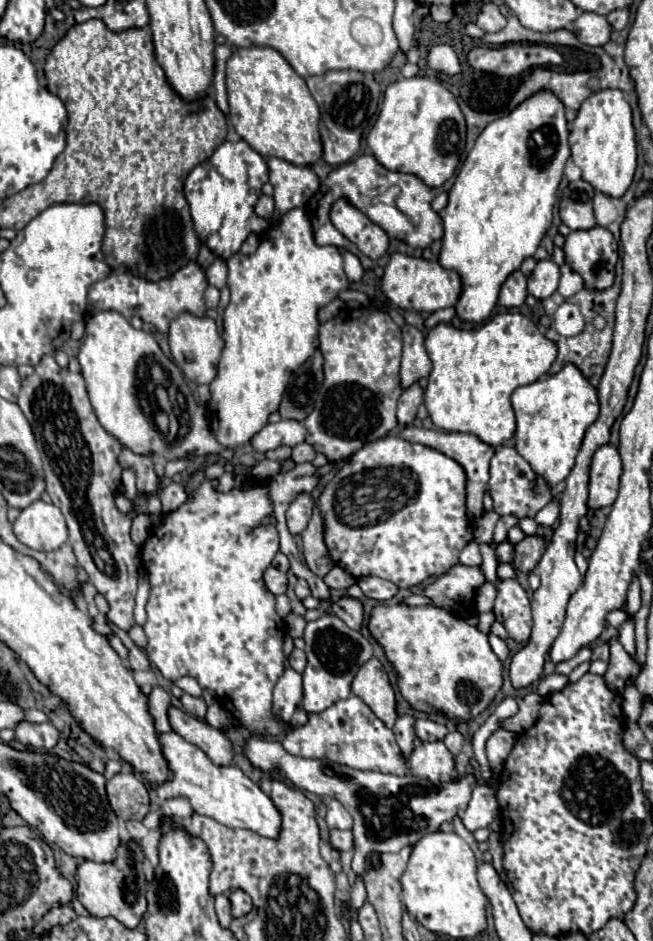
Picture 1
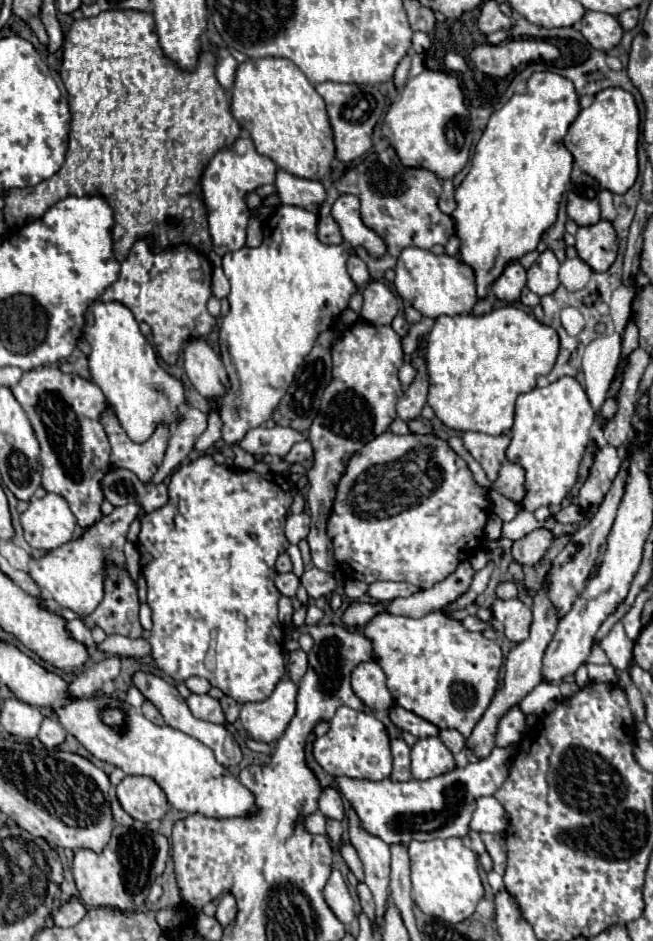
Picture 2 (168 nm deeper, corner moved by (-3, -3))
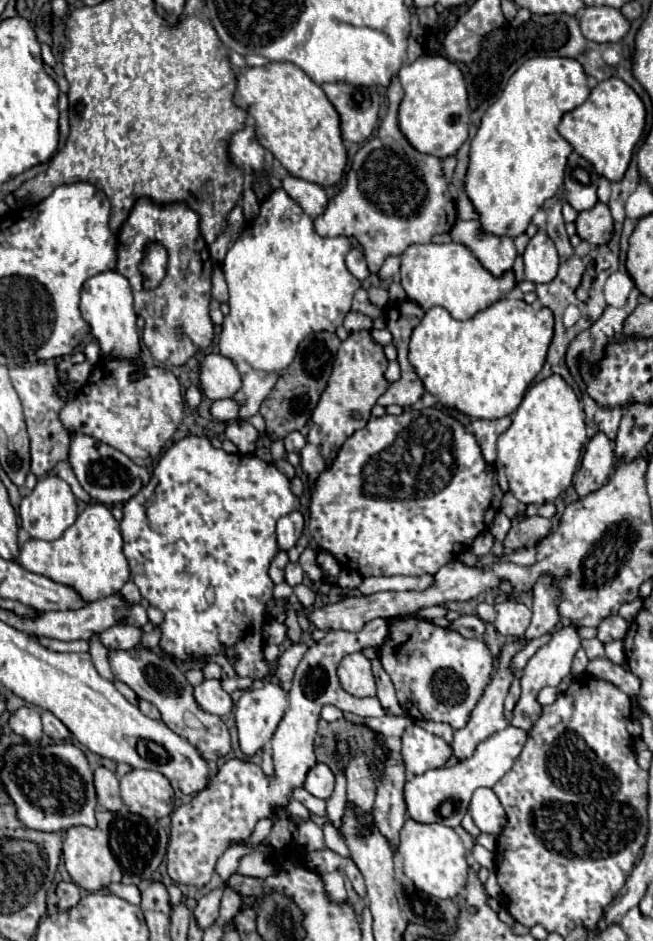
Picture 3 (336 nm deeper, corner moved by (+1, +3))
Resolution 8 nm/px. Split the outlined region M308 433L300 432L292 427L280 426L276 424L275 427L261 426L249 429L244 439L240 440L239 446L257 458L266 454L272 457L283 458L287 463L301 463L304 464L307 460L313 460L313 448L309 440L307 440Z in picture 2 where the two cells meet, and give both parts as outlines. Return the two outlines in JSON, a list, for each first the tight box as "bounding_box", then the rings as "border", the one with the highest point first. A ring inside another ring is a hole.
[{"bounding_box":[239,424,308,458],"border":[[[276,424],[275,427],[269,429],[269,427],[261,426],[249,429],[244,439],[240,440],[239,446],[257,458],[260,458],[266,454],[270,454],[272,457],[283,458],[290,452],[292,446],[295,443],[300,442],[301,440],[307,440],[308,433],[300,432],[296,429],[292,429],[292,427],[288,426],[280,426]]]},{"bounding_box":[283,440,313,464],"border":[[[301,440],[295,443],[290,452],[283,457],[283,461],[287,461],[289,464],[304,464],[307,460],[313,460],[313,448],[309,440]]]}]

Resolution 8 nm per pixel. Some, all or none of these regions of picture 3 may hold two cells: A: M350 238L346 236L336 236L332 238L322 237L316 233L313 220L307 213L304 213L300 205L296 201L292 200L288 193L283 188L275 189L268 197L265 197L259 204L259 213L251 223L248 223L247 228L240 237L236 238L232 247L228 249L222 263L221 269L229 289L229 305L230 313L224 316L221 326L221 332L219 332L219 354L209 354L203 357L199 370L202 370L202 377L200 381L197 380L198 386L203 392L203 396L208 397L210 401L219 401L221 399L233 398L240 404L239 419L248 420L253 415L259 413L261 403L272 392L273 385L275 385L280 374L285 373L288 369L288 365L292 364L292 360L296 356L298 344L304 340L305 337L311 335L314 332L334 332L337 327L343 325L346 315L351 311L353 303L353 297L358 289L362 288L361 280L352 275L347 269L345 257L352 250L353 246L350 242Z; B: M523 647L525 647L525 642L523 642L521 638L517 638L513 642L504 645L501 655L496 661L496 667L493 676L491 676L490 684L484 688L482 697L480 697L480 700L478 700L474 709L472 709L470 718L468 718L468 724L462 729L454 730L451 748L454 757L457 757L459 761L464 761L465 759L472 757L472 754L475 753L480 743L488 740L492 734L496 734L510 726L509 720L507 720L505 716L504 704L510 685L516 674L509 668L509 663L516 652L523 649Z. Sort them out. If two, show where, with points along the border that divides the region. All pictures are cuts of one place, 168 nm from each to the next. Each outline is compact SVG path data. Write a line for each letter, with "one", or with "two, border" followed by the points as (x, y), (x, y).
A: two, border (219, 354), (223, 354), (233, 362), (241, 379), (241, 386), (233, 395), (233, 398)
B: one

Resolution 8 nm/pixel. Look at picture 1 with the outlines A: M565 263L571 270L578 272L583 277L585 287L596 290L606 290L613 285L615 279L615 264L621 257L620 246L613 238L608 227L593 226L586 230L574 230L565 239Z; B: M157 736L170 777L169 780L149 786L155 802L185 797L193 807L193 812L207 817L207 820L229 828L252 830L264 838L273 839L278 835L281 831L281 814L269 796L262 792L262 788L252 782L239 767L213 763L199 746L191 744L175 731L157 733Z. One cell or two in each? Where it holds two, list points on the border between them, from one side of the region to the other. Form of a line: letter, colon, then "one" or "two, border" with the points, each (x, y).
A: one
B: one

